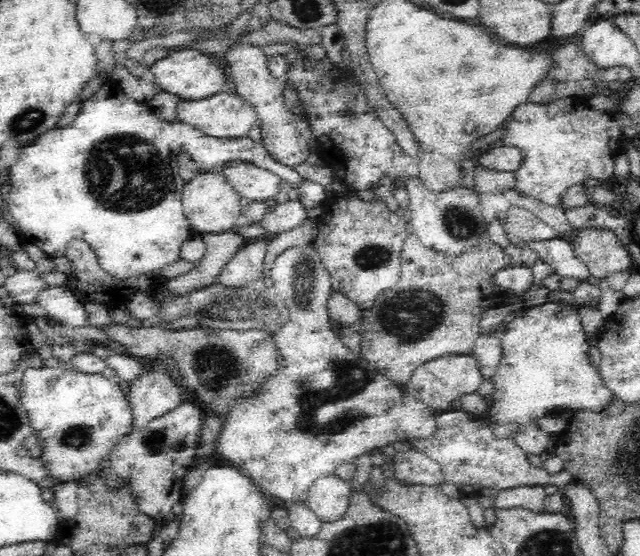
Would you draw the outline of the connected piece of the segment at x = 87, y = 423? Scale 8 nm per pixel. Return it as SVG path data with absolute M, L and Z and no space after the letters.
M29 366L25 368L17 389L20 401L31 417L33 430L39 433L39 440L45 441L41 458L49 461L50 474L59 478L61 482L73 477L75 479L89 477L91 470L104 459L105 453L117 436L129 432L129 429L135 426L133 401L129 399L129 394L122 390L120 384L115 384L112 378L103 376L103 373L85 374L75 367Z

